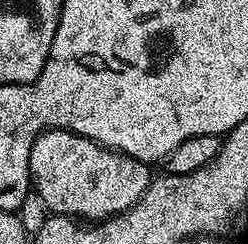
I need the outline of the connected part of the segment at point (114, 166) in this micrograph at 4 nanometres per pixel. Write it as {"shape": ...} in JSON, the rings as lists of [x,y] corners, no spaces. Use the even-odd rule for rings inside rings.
{"shape":[[[47,129],[36,137],[30,154],[30,178],[47,212],[101,221],[127,211],[146,190],[152,178],[149,163],[113,151],[71,131]]]}

